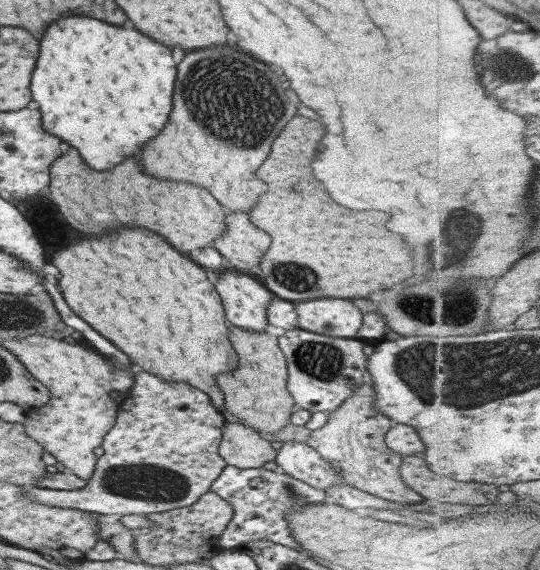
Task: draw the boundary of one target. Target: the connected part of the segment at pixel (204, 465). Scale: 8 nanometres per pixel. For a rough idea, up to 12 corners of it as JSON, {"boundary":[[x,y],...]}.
{"boundary":[[135,374],[83,488],[98,514],[195,504],[227,464],[208,394]]}

